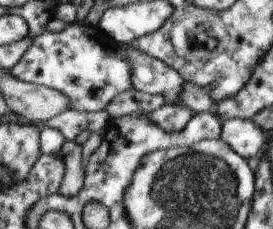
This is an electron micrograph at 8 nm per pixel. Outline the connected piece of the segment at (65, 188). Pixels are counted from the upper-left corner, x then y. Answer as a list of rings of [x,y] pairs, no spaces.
[[[63,142],[61,150],[59,150],[59,158],[63,160],[65,164],[65,176],[61,180],[61,186],[59,186],[59,194],[65,196],[65,198],[73,198],[79,194],[79,190],[83,188],[85,184],[85,170],[83,170],[83,164],[81,164],[81,146],[75,144],[75,142]]]

